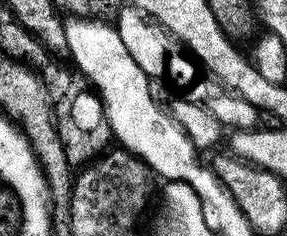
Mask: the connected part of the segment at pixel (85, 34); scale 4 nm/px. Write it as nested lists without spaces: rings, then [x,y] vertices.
[[[71,18],[64,23],[67,52],[75,59],[75,64],[88,76],[90,87],[94,89],[103,101],[103,112],[111,127],[111,135],[128,152],[146,162],[154,175],[159,175],[166,181],[183,181],[197,194],[202,206],[204,219],[207,216],[240,216],[240,208],[234,198],[224,190],[223,185],[216,178],[214,171],[201,165],[198,149],[195,149],[191,139],[184,134],[178,123],[155,101],[151,93],[152,81],[143,73],[141,66],[129,58],[129,50],[125,50],[125,42],[121,42],[118,27],[111,28],[99,18]]]

